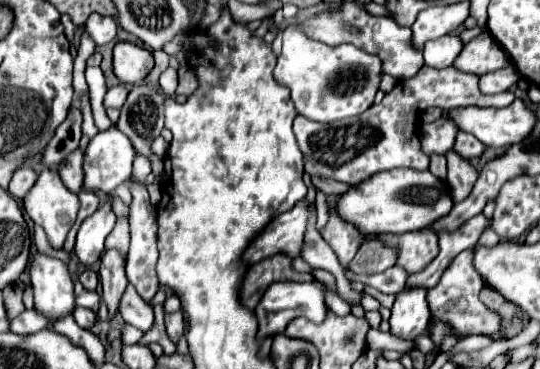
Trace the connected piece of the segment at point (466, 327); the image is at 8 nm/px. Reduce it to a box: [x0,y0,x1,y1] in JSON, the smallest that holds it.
[427,250,501,350]

